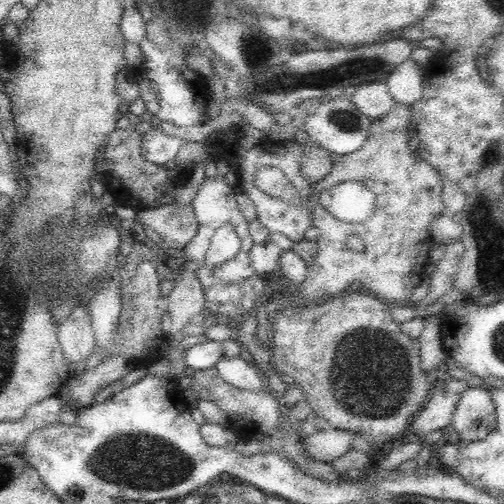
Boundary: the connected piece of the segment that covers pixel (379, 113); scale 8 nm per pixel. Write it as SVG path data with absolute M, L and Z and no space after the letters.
M376 81L357 86L350 98L356 108L372 121L388 114L395 104L386 82Z

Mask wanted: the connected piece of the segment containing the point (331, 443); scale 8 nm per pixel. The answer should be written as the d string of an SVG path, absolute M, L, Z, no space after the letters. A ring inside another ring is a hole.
M326 427L301 438L309 462L331 463L352 450L355 432Z

